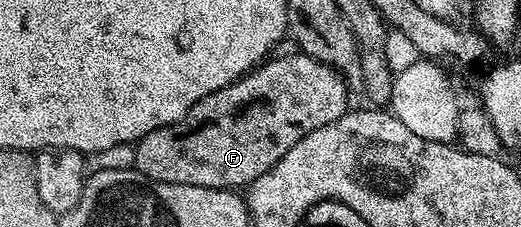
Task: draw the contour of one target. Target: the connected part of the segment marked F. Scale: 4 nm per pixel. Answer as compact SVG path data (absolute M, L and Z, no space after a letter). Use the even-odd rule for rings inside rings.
M277 54L269 58L243 75L237 83L218 89L218 93L210 93L210 97L202 97L202 101L198 101L198 105L194 105L186 117L162 129L154 129L154 133L146 133L146 137L135 144L135 170L159 183L194 185L223 191L248 188L287 151L298 145L306 133L322 129L322 125L330 125L330 121L338 121L338 117L348 114L350 110L350 88L344 76L314 57L295 54Z

